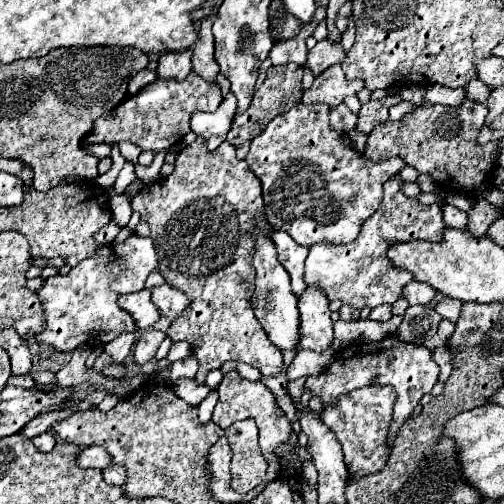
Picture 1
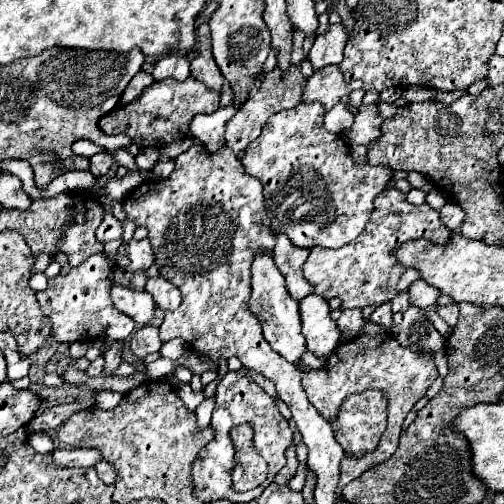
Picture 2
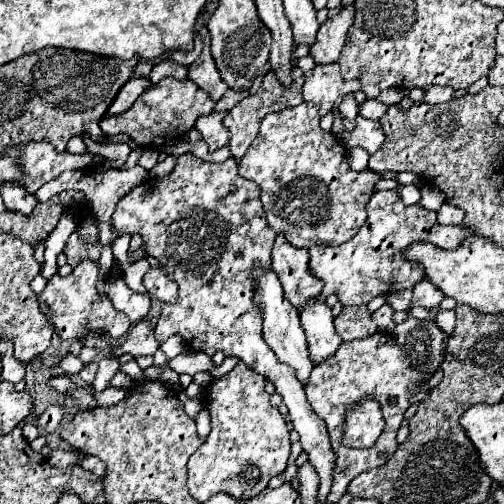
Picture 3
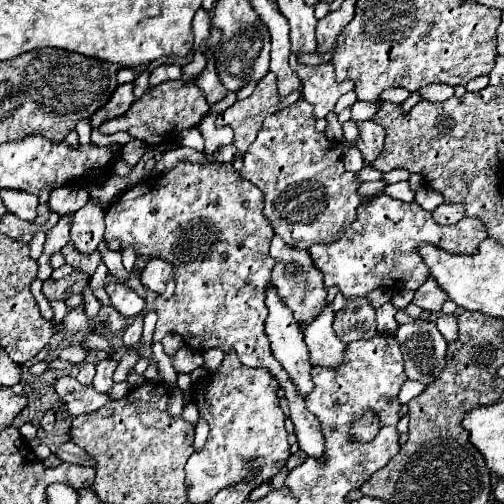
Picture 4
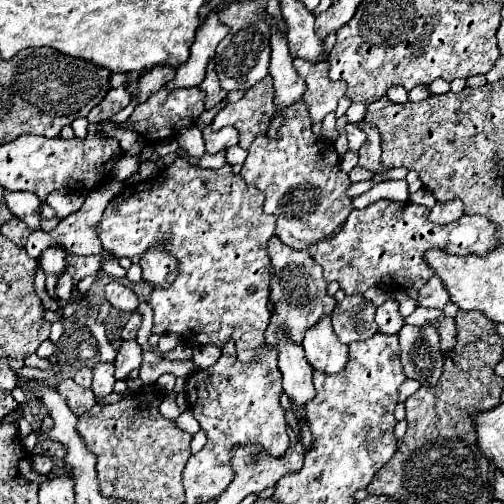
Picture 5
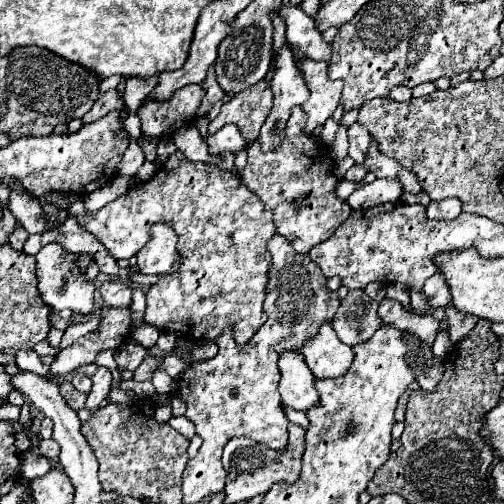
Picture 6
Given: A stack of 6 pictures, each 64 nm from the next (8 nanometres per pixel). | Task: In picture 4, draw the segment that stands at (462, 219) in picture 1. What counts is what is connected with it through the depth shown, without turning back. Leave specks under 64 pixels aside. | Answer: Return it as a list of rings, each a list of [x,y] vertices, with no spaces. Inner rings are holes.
[[[440,204],[432,212],[432,216],[438,224],[456,224],[464,218],[464,208],[460,208],[458,204]]]

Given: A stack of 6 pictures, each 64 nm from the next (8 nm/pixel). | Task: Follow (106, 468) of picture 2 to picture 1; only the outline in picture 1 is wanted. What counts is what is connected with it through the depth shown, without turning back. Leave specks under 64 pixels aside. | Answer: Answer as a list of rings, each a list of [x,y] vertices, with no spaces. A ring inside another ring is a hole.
[[[114,464],[114,466],[110,466],[108,470],[104,470],[102,476],[104,476],[104,480],[106,480],[108,484],[118,484],[118,486],[122,486],[124,480],[126,480],[126,470],[120,468],[118,464]]]

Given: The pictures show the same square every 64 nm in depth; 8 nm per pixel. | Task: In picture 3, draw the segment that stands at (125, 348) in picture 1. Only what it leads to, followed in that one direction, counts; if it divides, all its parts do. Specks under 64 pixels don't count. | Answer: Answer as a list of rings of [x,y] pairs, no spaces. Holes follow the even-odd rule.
[[[106,356],[106,358],[102,358],[102,360],[100,360],[98,374],[96,374],[96,380],[94,380],[92,388],[94,388],[96,392],[100,392],[100,390],[108,388],[108,382],[110,382],[110,380],[112,380],[112,376],[118,372],[118,368],[120,368],[120,362],[118,362],[118,358],[116,358],[116,356]]]

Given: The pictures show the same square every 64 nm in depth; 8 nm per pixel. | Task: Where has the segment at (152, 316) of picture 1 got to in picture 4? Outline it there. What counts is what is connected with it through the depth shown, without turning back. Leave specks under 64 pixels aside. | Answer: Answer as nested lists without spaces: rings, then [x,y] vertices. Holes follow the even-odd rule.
[[[108,282],[108,284],[106,284],[106,292],[108,292],[108,296],[110,296],[112,306],[114,306],[120,314],[124,314],[124,316],[128,316],[128,318],[140,316],[140,314],[144,312],[144,308],[146,308],[144,298],[140,298],[140,296],[138,296],[134,290],[130,290],[126,284]]]

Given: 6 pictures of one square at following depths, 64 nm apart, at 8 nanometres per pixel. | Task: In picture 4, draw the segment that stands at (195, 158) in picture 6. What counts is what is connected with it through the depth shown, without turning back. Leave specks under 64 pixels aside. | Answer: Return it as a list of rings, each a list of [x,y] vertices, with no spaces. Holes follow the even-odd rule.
[[[196,126],[182,132],[182,136],[180,136],[180,146],[188,146],[188,148],[194,148],[194,150],[202,152],[202,148],[204,148],[204,138],[202,138],[202,134],[198,132]]]

